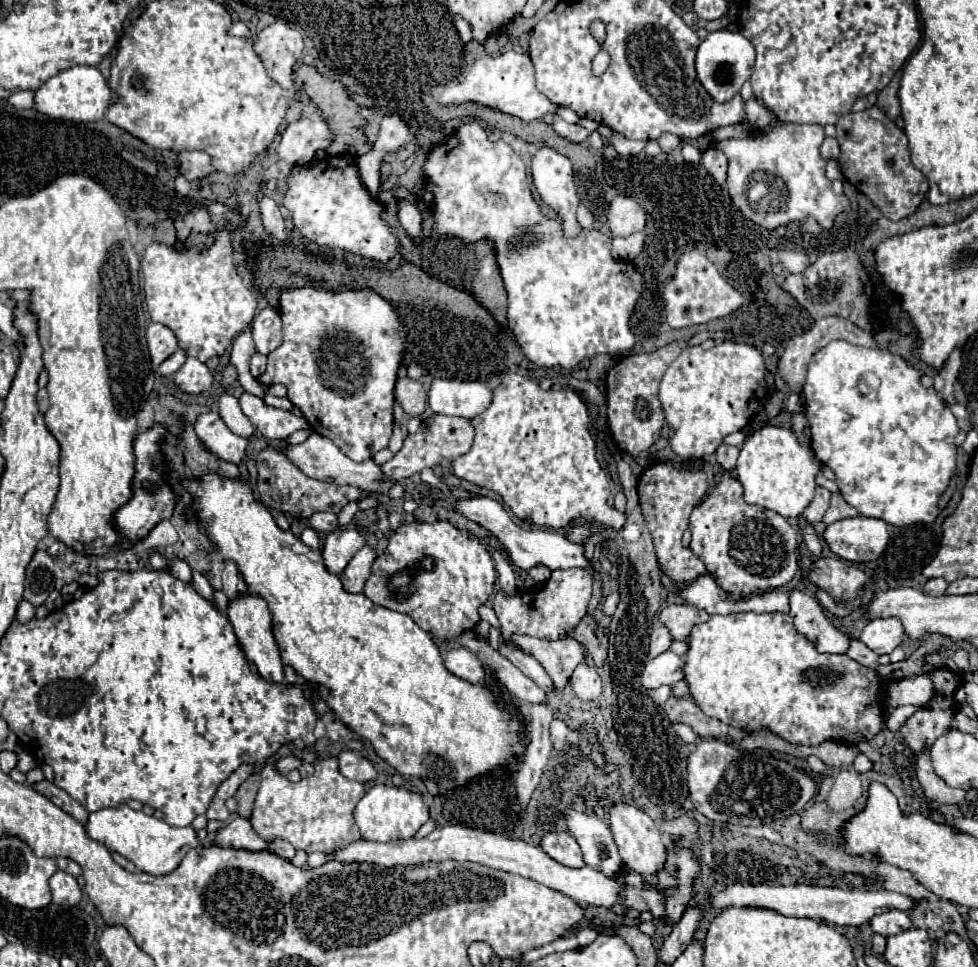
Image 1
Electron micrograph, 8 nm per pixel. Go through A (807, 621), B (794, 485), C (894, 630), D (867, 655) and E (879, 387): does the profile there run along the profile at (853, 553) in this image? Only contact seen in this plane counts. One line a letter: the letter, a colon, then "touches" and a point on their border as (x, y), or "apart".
A: apart
B: apart
C: apart
D: apart
E: touches (876, 517)

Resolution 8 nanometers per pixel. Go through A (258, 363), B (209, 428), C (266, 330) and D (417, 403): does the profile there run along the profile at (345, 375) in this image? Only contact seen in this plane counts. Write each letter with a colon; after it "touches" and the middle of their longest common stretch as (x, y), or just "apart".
A: touches (265, 367)
B: apart
C: touches (281, 333)
D: touches (394, 389)

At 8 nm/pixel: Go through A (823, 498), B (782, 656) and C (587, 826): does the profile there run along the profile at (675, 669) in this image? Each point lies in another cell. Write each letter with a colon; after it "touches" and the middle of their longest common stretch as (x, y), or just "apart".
A: apart
B: touches (683, 667)
C: apart

